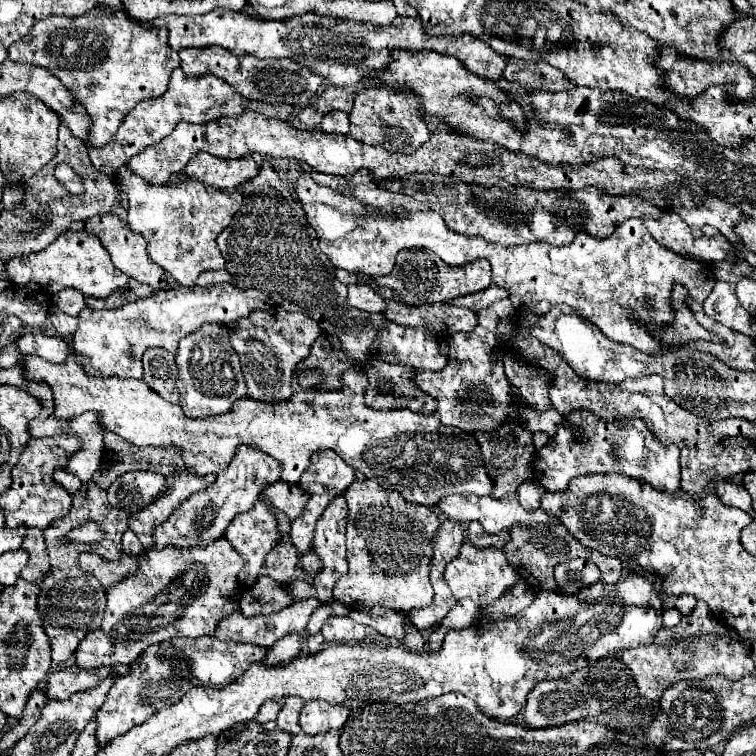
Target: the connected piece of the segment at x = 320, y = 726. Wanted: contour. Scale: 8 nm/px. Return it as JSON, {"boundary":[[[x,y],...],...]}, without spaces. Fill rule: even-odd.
{"boundary":[[[306,701],[300,713],[300,727],[308,735],[340,731],[348,719],[348,713],[348,707],[330,705],[324,701]]]}

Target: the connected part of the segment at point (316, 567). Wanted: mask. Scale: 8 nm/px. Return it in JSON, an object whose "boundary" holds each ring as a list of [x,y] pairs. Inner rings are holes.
{"boundary":[[[312,551],[306,553],[306,555],[302,555],[300,561],[302,561],[302,567],[304,567],[306,571],[310,571],[308,577],[312,577],[316,571],[320,571],[320,561],[316,559],[316,555],[312,555]]]}

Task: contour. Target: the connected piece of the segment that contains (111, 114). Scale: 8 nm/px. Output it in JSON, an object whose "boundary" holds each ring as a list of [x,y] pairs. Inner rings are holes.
{"boundary":[[[96,7],[80,17],[64,17],[64,15],[48,17],[34,23],[30,33],[22,39],[22,43],[16,45],[18,47],[10,49],[12,61],[46,67],[54,77],[58,77],[72,91],[74,99],[78,99],[78,103],[84,105],[92,121],[92,127],[88,131],[88,147],[104,147],[106,143],[110,143],[124,117],[140,101],[164,95],[170,73],[180,65],[178,53],[172,51],[168,45],[168,29],[144,27],[134,19],[130,19],[124,9],[116,13],[106,13],[102,7]]]}

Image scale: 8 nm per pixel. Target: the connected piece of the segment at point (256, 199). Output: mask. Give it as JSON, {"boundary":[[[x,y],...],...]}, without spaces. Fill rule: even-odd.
{"boundary":[[[262,163],[258,175],[240,185],[240,191],[244,197],[242,207],[236,211],[232,223],[216,239],[218,249],[226,261],[226,271],[232,275],[234,283],[238,287],[252,287],[264,291],[274,301],[274,305],[282,307],[284,311],[300,311],[312,317],[314,321],[318,321],[324,333],[336,335],[340,339],[342,351],[348,361],[352,361],[354,367],[360,367],[368,359],[368,347],[378,335],[378,329],[386,327],[386,315],[346,306],[348,287],[336,279],[336,267],[320,252],[316,231],[310,227],[294,191],[280,181],[278,173],[270,163]]]}

